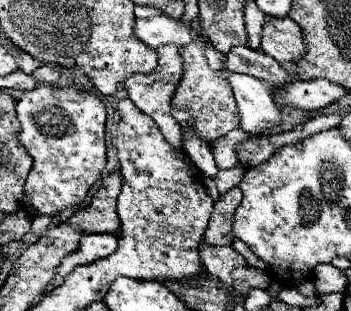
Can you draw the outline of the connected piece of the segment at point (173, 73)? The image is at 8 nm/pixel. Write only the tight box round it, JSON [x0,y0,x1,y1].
[124,45,182,151]

